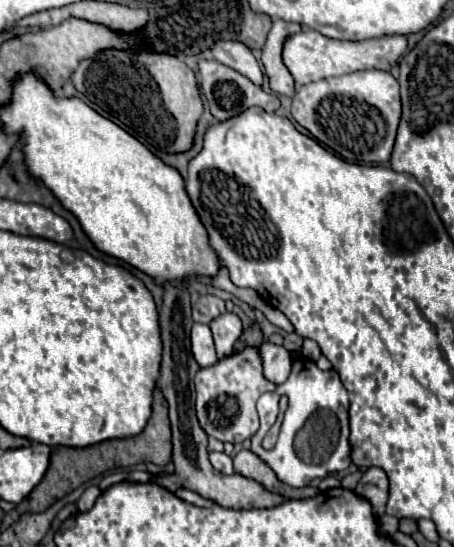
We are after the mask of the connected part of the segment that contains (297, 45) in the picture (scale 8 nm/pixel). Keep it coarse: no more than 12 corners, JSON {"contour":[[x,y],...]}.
{"contour":[[308,28],[284,40],[298,86],[390,70],[404,36],[332,40]]}

